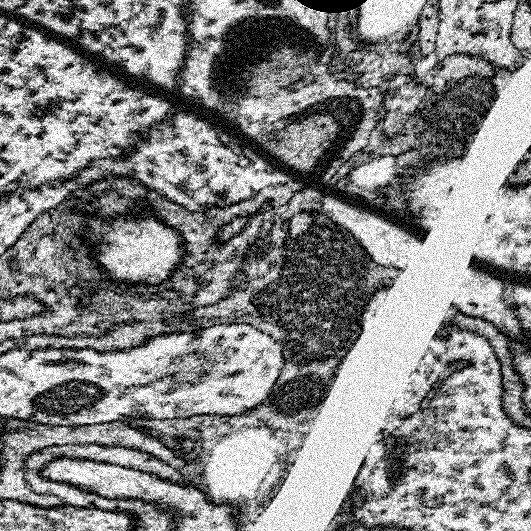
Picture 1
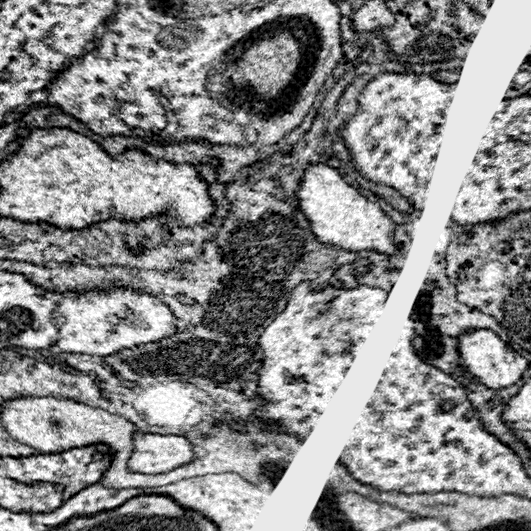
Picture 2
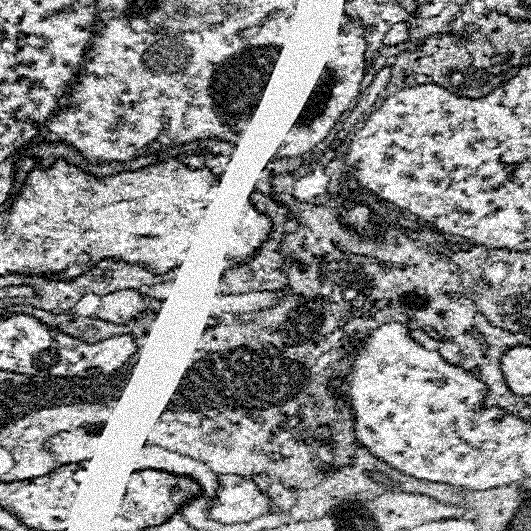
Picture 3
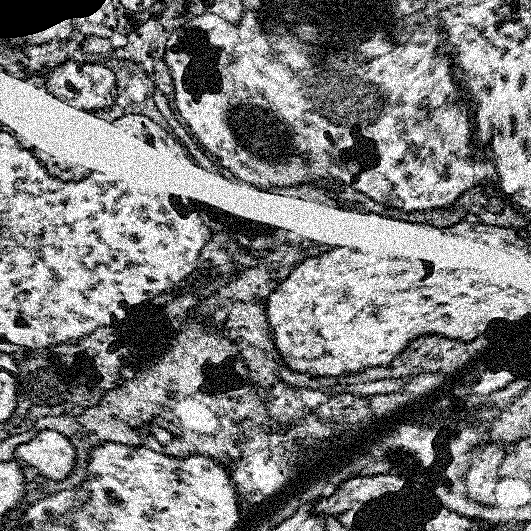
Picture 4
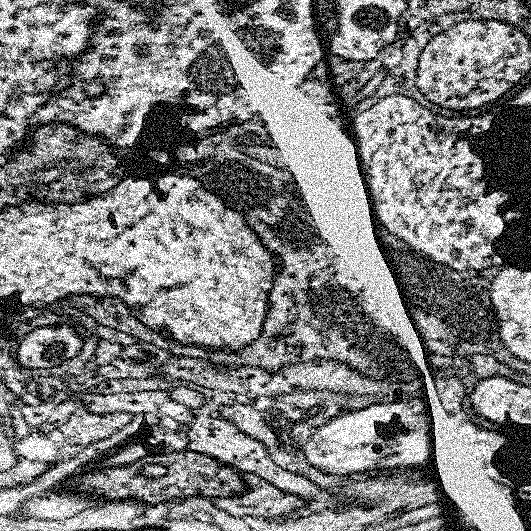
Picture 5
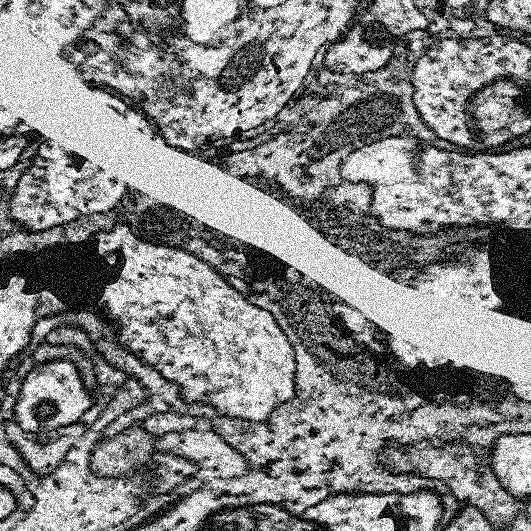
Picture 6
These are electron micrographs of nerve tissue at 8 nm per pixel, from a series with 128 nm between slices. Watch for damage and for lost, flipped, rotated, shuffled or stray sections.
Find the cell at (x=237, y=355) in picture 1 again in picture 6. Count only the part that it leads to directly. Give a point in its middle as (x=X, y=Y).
(x=53, y=397)

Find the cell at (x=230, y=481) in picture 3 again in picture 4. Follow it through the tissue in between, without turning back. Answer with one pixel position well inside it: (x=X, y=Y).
(x=299, y=530)

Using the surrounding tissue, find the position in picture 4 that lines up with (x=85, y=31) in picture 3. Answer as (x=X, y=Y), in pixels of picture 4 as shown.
(x=445, y=40)

